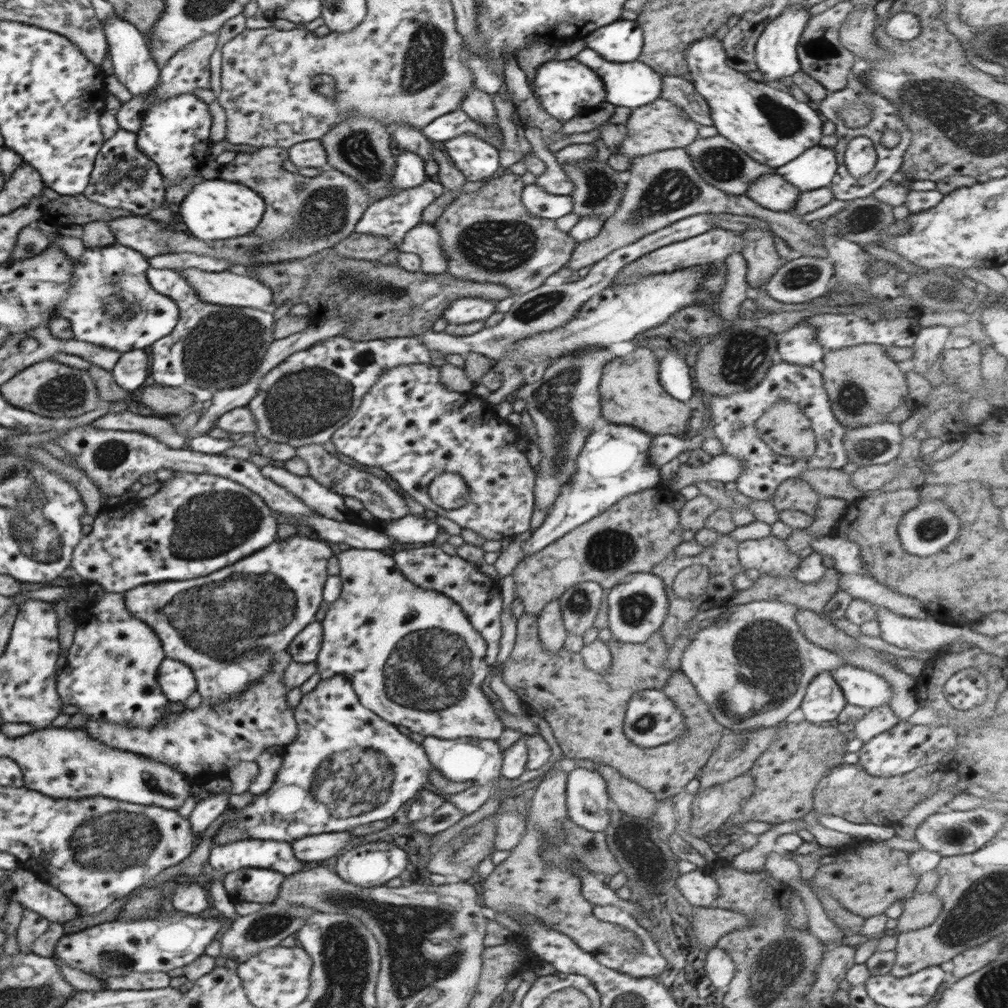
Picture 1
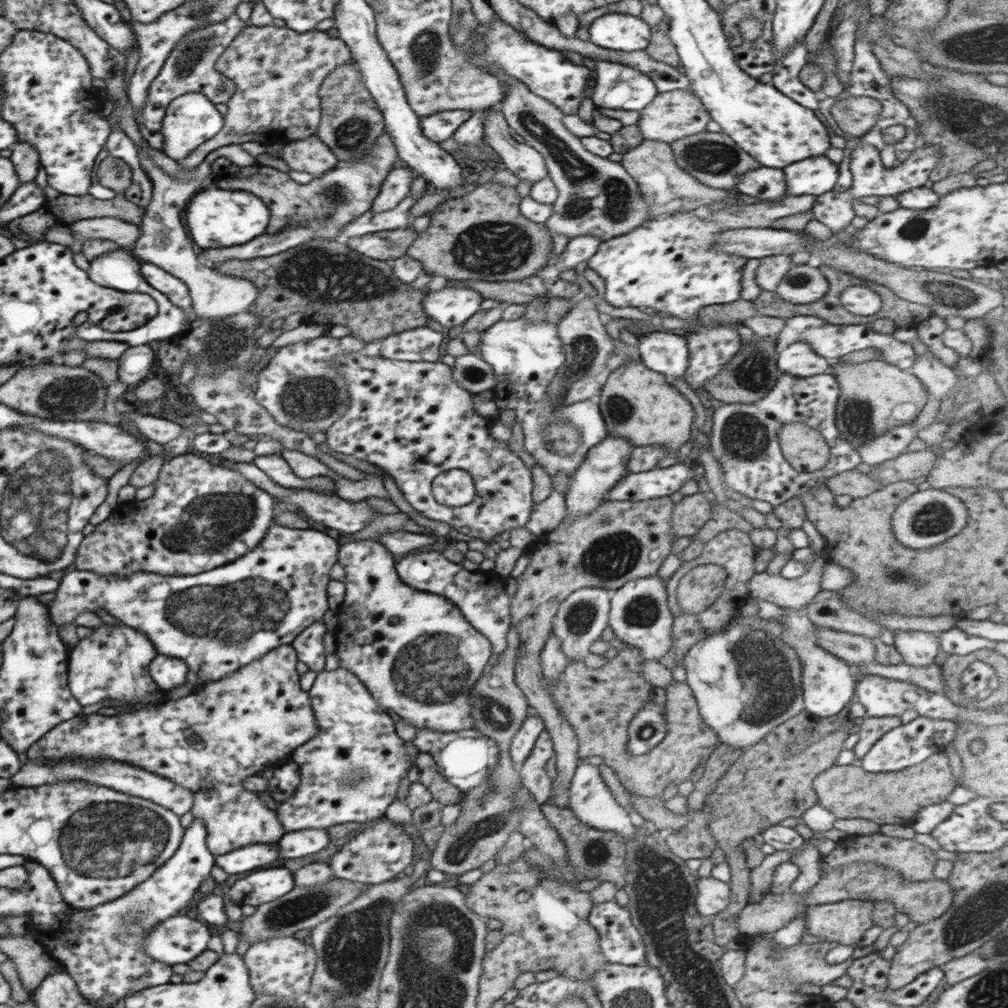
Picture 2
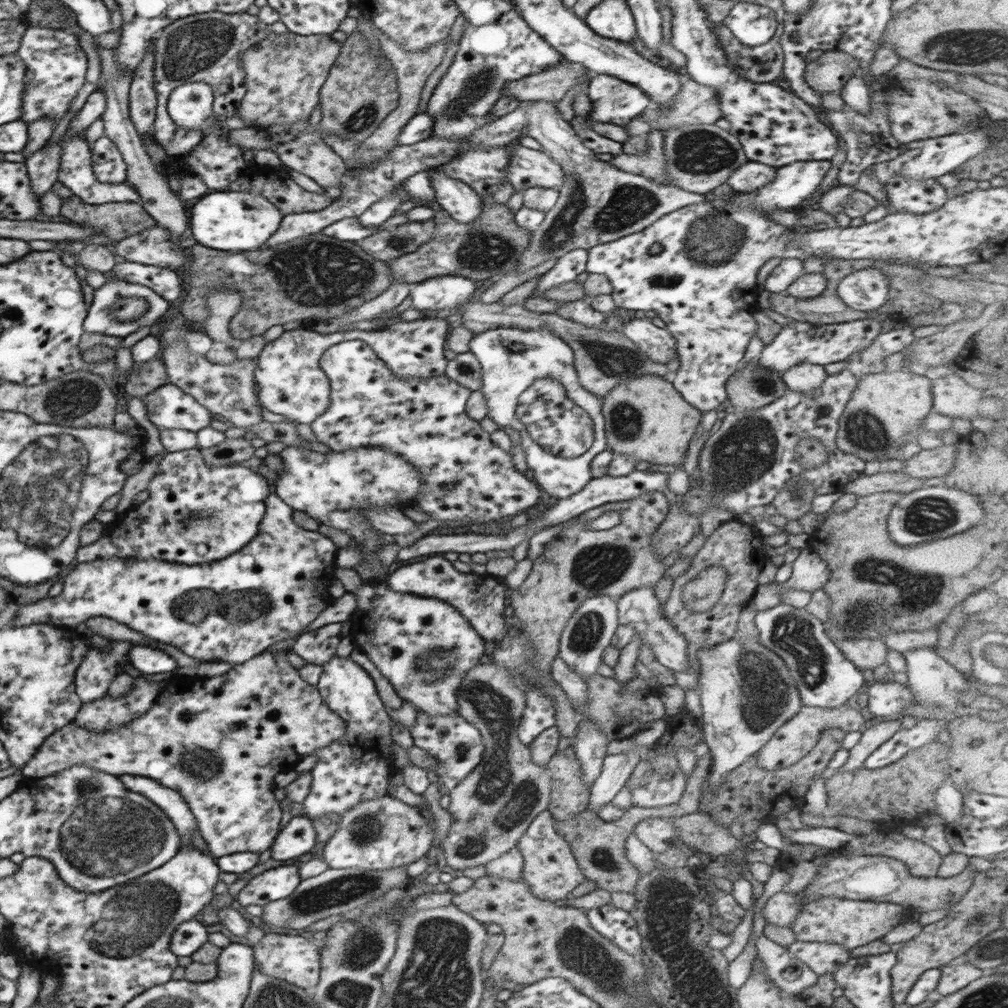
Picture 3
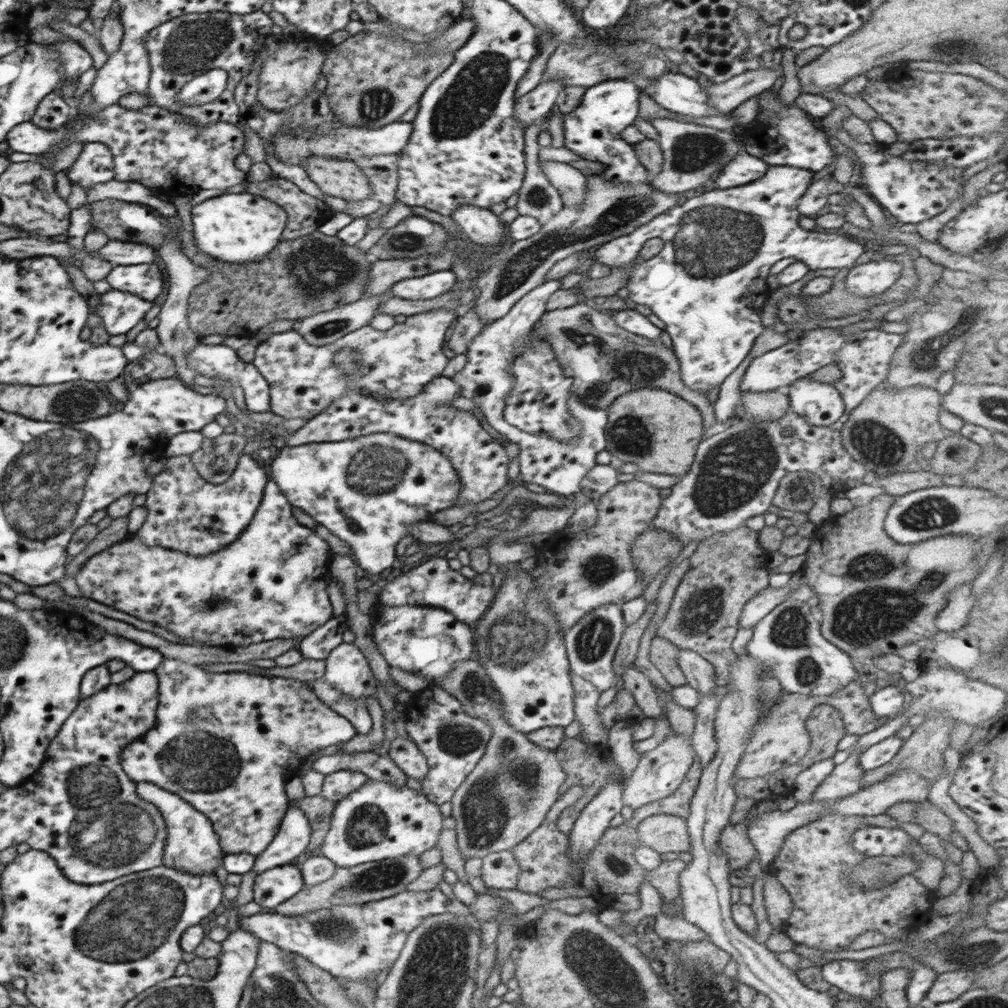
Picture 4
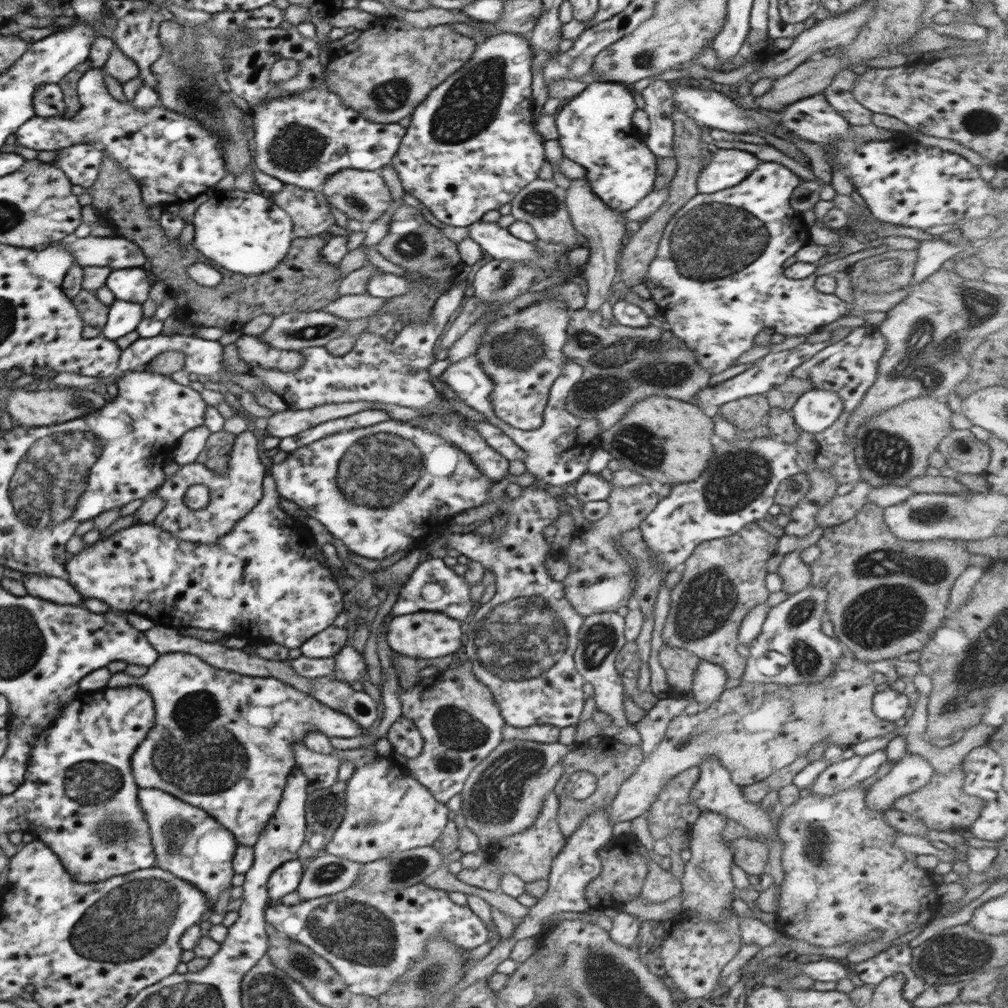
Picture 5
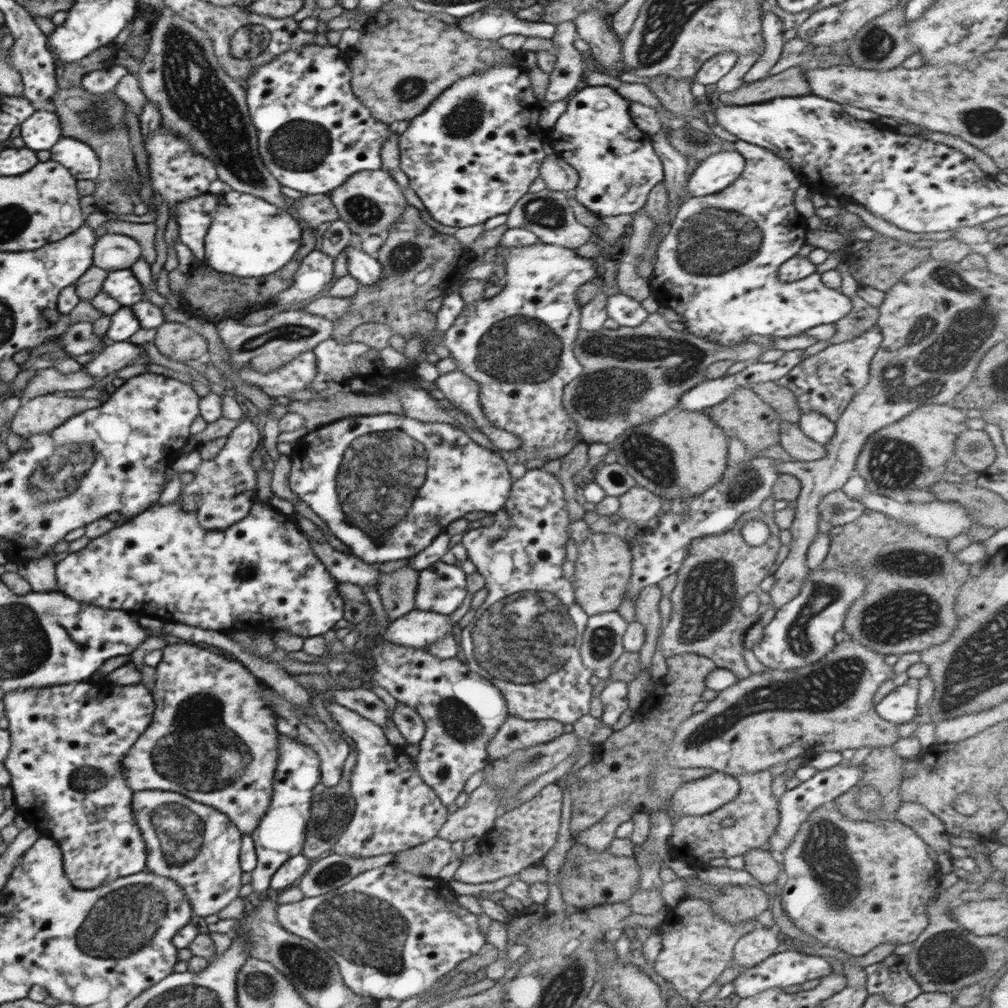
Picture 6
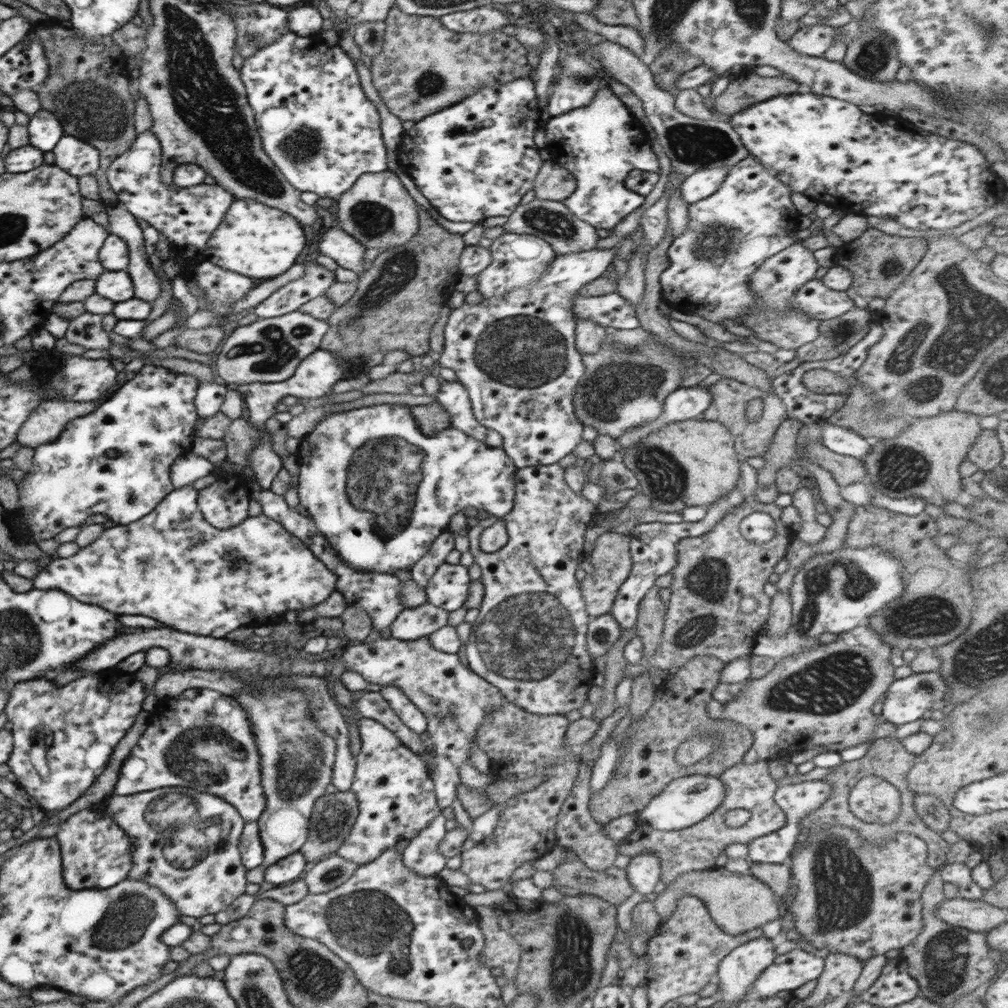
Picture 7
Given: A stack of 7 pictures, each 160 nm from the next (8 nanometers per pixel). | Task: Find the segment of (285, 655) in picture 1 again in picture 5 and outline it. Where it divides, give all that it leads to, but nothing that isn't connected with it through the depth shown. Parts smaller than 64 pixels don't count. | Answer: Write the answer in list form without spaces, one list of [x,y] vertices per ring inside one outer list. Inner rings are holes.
[[[168,652],[168,654],[160,655],[157,661],[149,666],[146,674],[140,677],[130,677],[130,675],[120,671],[111,675],[108,680],[107,688],[126,688],[126,686],[138,685],[144,688],[151,694],[154,708],[155,708],[155,722],[154,727],[149,730],[146,739],[144,739],[134,751],[131,757],[131,770],[135,783],[140,789],[143,788],[160,788],[164,792],[170,792],[172,796],[176,796],[180,800],[200,808],[213,816],[218,823],[222,824],[224,829],[228,829],[239,846],[254,846],[258,842],[258,837],[261,836],[262,831],[270,817],[275,813],[275,810],[280,804],[282,793],[287,781],[287,776],[291,773],[294,766],[296,766],[295,754],[293,744],[295,742],[303,742],[306,733],[310,733],[312,729],[320,731],[326,735],[330,740],[331,738],[354,738],[362,735],[364,728],[360,724],[346,716],[343,712],[336,711],[328,706],[318,702],[296,688],[290,687],[290,684],[281,681],[274,677],[255,677],[238,674],[237,672],[230,672],[228,670],[220,670],[210,666],[195,654],[186,654],[185,652]]]

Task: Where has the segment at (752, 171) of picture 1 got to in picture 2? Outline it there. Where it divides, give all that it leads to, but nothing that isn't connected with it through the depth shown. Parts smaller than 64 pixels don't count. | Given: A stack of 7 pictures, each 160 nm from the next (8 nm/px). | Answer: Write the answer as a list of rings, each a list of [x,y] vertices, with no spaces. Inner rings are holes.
[[[706,130],[692,136],[686,136],[674,141],[671,144],[671,149],[678,166],[686,169],[686,172],[694,175],[696,180],[706,186],[711,186],[713,189],[730,190],[730,188],[736,188],[740,175],[761,166],[747,152],[740,150],[730,136],[722,132],[716,133]]]

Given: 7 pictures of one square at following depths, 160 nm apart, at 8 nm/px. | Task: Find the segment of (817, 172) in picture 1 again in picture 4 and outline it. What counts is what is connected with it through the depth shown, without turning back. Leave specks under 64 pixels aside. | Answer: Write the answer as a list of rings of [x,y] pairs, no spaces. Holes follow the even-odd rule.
[[[786,165],[770,166],[768,172],[766,172],[762,178],[758,178],[758,180],[746,184],[746,186],[735,186],[734,188],[727,189],[715,188],[697,197],[685,198],[678,208],[659,214],[659,216],[656,216],[652,221],[636,228],[631,234],[620,236],[610,242],[606,242],[606,244],[592,251],[594,263],[608,265],[611,269],[619,269],[622,274],[626,272],[626,275],[628,275],[628,282],[625,287],[630,293],[628,299],[636,303],[636,305],[648,306],[648,308],[666,324],[665,330],[668,332],[673,342],[672,351],[675,353],[675,359],[677,359],[680,364],[682,382],[684,382],[688,388],[693,388],[698,392],[707,394],[714,386],[721,385],[724,380],[726,380],[726,377],[730,376],[730,374],[732,374],[732,372],[734,372],[750,355],[754,341],[764,329],[761,321],[764,305],[770,298],[772,289],[776,287],[769,279],[770,268],[773,268],[774,264],[777,264],[780,260],[790,258],[805,263],[809,269],[812,270],[852,268],[857,259],[865,252],[863,244],[850,240],[849,236],[835,233],[824,234],[819,229],[814,231],[804,230],[799,226],[800,214],[797,210],[799,198],[806,192],[806,189],[809,187],[814,177],[815,172],[811,170]],[[652,238],[662,239],[664,241],[664,249],[658,255],[646,260],[646,262],[636,264],[638,254],[642,251],[644,243]]]

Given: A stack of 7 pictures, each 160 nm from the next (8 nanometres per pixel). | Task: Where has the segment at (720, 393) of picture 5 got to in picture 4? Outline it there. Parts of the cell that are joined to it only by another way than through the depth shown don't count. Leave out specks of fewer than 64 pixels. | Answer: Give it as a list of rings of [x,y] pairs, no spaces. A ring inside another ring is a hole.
[[[817,328],[805,331],[797,340],[789,340],[784,346],[772,350],[763,356],[753,358],[746,369],[739,389],[742,393],[776,391],[780,387],[789,386],[795,380],[808,377],[824,366],[834,362],[836,351],[849,341],[850,335],[841,334],[835,328]]]

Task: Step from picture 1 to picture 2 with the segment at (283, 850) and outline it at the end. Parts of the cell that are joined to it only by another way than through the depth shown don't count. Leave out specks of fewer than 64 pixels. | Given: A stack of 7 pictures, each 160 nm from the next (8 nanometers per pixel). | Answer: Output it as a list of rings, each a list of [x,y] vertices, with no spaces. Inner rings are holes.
[[[260,843],[234,849],[223,855],[218,855],[215,864],[218,864],[224,872],[240,874],[248,870],[268,866],[276,860],[280,860],[279,846],[273,843]]]

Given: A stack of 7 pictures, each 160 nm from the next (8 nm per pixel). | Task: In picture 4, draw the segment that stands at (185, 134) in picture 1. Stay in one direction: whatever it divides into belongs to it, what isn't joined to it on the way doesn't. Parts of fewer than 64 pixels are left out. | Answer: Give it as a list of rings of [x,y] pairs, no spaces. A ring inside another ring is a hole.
[[[222,69],[206,71],[187,82],[175,96],[175,100],[184,107],[207,105],[216,100],[224,91],[227,83],[227,72]]]

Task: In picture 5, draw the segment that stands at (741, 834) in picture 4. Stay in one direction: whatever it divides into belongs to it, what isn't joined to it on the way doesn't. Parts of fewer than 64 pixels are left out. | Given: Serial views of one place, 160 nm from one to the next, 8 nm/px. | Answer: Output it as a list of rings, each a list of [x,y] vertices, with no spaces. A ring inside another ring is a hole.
[[[738,838],[732,842],[733,862],[747,874],[759,876],[768,871],[769,846],[756,839]]]

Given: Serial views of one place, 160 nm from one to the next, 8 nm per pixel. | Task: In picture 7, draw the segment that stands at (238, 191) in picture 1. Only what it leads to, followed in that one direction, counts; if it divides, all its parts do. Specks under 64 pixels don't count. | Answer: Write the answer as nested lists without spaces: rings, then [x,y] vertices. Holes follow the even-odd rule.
[[[234,199],[230,205],[230,210],[226,212],[224,220],[213,236],[210,236],[209,251],[205,252],[206,257],[210,257],[210,261],[225,268],[229,272],[238,272],[238,275],[246,276],[252,280],[260,280],[261,282],[272,280],[296,265],[296,258],[300,256],[302,250],[306,246],[306,234],[304,234],[303,226],[300,226],[298,220],[277,210],[270,208],[267,204],[252,199]]]

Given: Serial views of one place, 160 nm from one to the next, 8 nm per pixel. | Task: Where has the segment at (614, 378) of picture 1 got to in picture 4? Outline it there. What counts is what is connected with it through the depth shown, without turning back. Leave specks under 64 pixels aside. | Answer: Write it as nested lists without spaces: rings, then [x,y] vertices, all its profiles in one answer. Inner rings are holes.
[[[639,388],[620,395],[609,406],[605,449],[618,463],[632,462],[639,470],[680,478],[689,471],[704,430],[697,406],[661,388]]]

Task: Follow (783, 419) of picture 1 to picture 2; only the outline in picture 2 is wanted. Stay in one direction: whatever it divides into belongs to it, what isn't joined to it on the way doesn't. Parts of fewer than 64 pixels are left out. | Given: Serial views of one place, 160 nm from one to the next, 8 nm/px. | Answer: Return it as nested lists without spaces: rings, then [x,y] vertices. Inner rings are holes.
[[[788,423],[777,434],[785,459],[800,473],[815,475],[829,467],[830,447],[818,430],[802,423]]]

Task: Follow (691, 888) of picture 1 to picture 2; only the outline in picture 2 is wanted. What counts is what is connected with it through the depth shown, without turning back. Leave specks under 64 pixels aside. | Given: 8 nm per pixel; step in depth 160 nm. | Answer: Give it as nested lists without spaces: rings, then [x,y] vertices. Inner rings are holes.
[[[699,877],[697,887],[695,903],[700,914],[708,917],[726,911],[731,896],[729,884],[714,877]]]

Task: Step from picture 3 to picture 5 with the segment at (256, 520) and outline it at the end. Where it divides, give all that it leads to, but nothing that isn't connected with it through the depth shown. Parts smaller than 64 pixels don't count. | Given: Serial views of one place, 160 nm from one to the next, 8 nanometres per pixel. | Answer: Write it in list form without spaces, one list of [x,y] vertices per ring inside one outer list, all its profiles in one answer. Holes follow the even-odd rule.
[[[248,430],[237,434],[227,464],[221,471],[210,470],[197,461],[180,465],[176,474],[168,476],[159,486],[157,497],[164,501],[164,506],[153,524],[164,528],[180,540],[200,544],[212,544],[226,536],[262,499],[264,477],[268,473],[258,457],[258,440]],[[194,484],[204,484],[210,491],[208,505],[198,511],[190,509],[184,503],[188,489]]]

